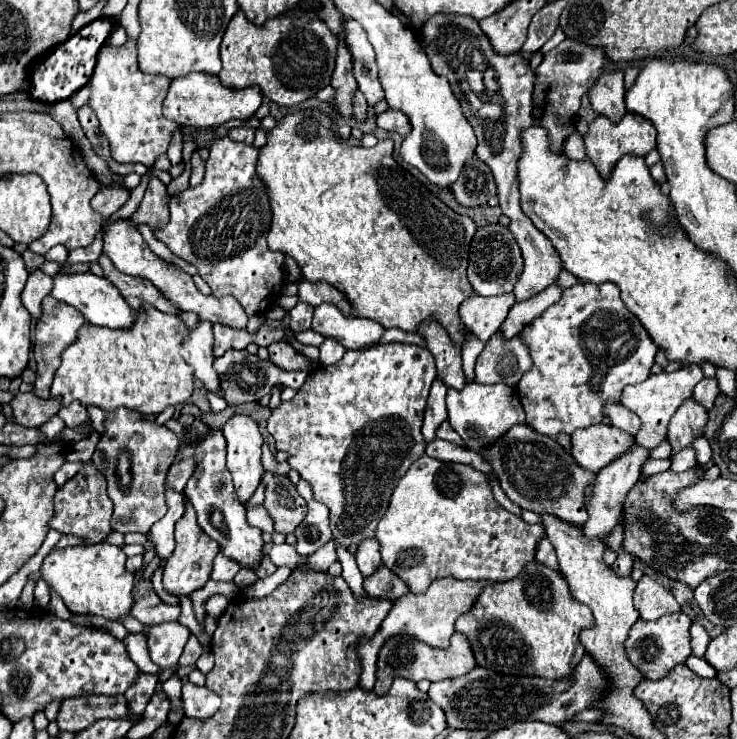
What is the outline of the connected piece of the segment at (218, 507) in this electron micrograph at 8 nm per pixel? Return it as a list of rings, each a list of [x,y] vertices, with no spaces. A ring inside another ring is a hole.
[[[183,426],[183,438],[177,448],[177,460],[193,458],[195,460],[195,474],[191,482],[187,482],[183,494],[189,500],[189,504],[197,512],[197,524],[213,538],[219,542],[221,550],[235,558],[241,566],[255,568],[263,556],[263,538],[261,530],[255,530],[253,526],[247,524],[245,518],[245,506],[239,502],[235,488],[233,488],[233,478],[231,472],[227,470],[227,442],[225,436],[219,428],[209,428],[209,432],[203,438],[189,440],[191,438],[191,426]]]

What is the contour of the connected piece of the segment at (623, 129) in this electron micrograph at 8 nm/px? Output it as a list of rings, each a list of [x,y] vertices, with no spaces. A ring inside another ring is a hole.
[[[625,112],[623,118],[619,122],[613,122],[609,120],[607,116],[603,114],[597,114],[591,122],[589,122],[589,128],[587,128],[587,134],[583,136],[585,140],[585,150],[587,150],[587,158],[595,164],[597,172],[601,176],[607,176],[611,172],[611,168],[615,166],[615,162],[623,156],[623,154],[635,154],[635,156],[645,156],[649,150],[653,150],[657,146],[657,132],[655,132],[655,126],[639,116],[639,114],[631,114],[631,112]]]

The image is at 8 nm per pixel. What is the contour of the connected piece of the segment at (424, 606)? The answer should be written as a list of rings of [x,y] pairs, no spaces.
[[[441,578],[435,580],[433,586],[423,594],[405,594],[403,598],[397,598],[393,602],[391,612],[383,620],[381,628],[371,638],[361,638],[357,646],[357,656],[361,662],[361,686],[365,690],[371,690],[377,680],[377,654],[383,648],[383,644],[395,636],[411,636],[419,642],[425,642],[433,648],[447,648],[449,638],[455,632],[455,620],[471,608],[471,602],[479,596],[479,590],[483,590],[487,582],[475,582],[475,580],[455,580],[455,578]]]

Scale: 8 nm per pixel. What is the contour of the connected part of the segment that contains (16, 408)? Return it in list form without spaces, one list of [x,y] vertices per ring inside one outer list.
[[[33,392],[17,394],[9,404],[13,408],[15,422],[21,426],[29,426],[29,428],[41,426],[41,422],[47,422],[61,408],[59,398],[43,400],[43,398],[37,398]]]

